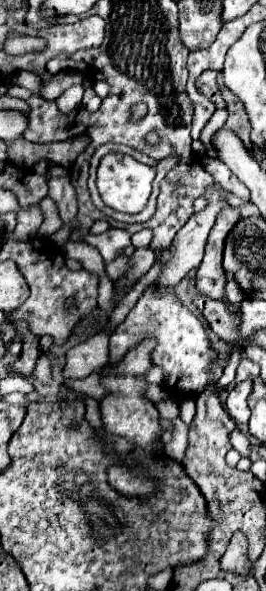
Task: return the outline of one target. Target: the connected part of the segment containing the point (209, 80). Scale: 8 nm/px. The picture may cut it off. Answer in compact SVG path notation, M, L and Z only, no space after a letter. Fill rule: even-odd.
M206 70L206 72L200 74L200 78L196 80L196 88L198 88L204 96L208 96L208 98L216 104L216 108L226 108L226 102L224 102L224 98L222 98L220 86L218 86L218 82L216 82L218 74L220 74L220 72L216 72L216 70Z

